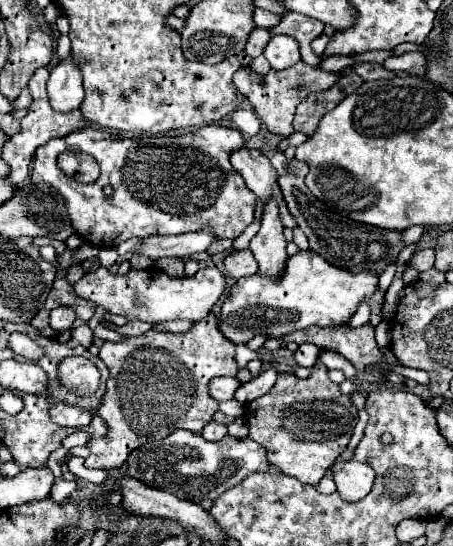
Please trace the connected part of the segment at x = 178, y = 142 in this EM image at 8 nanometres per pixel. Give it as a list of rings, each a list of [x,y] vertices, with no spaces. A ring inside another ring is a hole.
[[[207,125],[197,131],[191,131],[183,137],[121,137],[115,139],[111,133],[95,129],[95,127],[83,127],[79,131],[73,131],[65,137],[51,139],[51,143],[45,143],[35,153],[33,183],[49,183],[63,195],[69,215],[73,221],[73,227],[79,237],[85,241],[91,241],[95,247],[117,247],[119,243],[131,239],[131,237],[147,237],[147,235],[181,235],[181,233],[195,233],[205,227],[215,229],[217,239],[235,239],[243,233],[243,229],[253,221],[255,217],[255,203],[257,197],[253,191],[245,187],[243,177],[231,167],[229,155],[245,145],[245,139],[241,131],[221,127],[221,125]],[[65,151],[83,151],[97,159],[101,175],[95,183],[77,183],[75,179],[69,179],[59,167],[57,157]],[[113,185],[115,197],[107,199],[101,195],[101,187]]]

